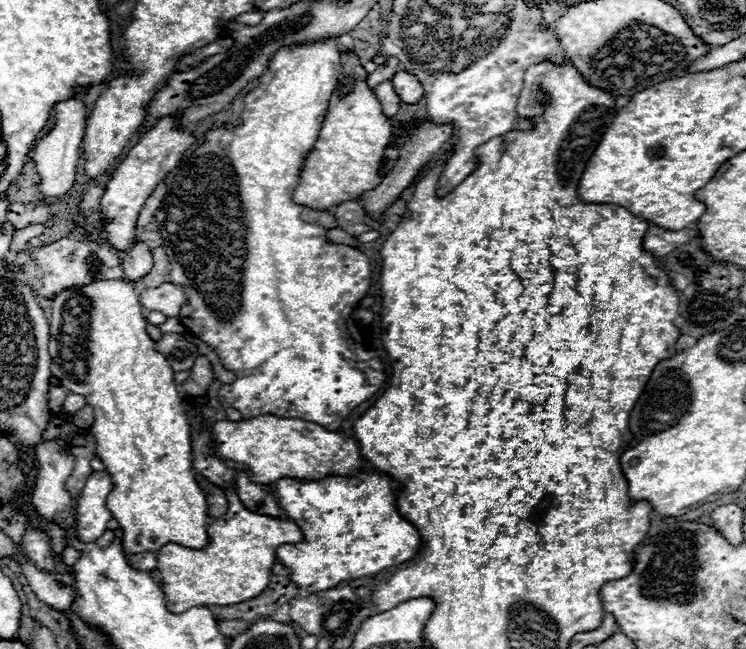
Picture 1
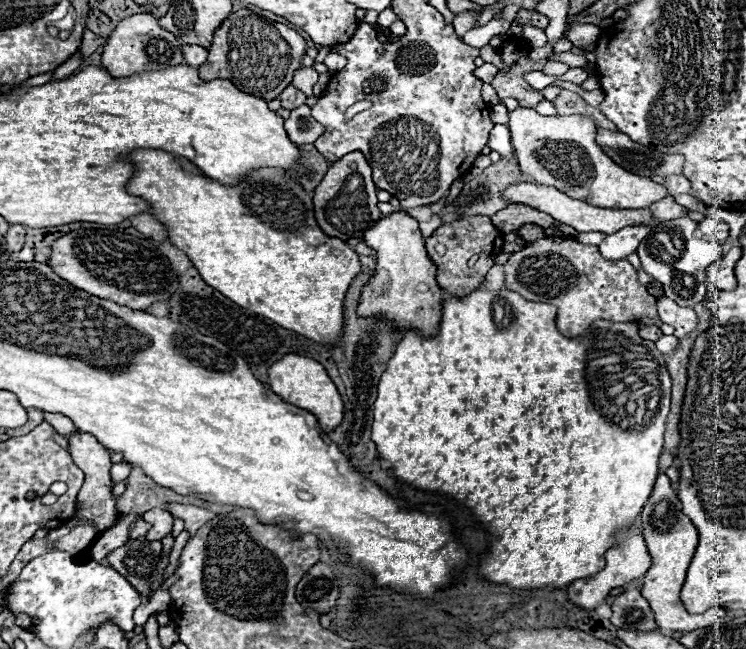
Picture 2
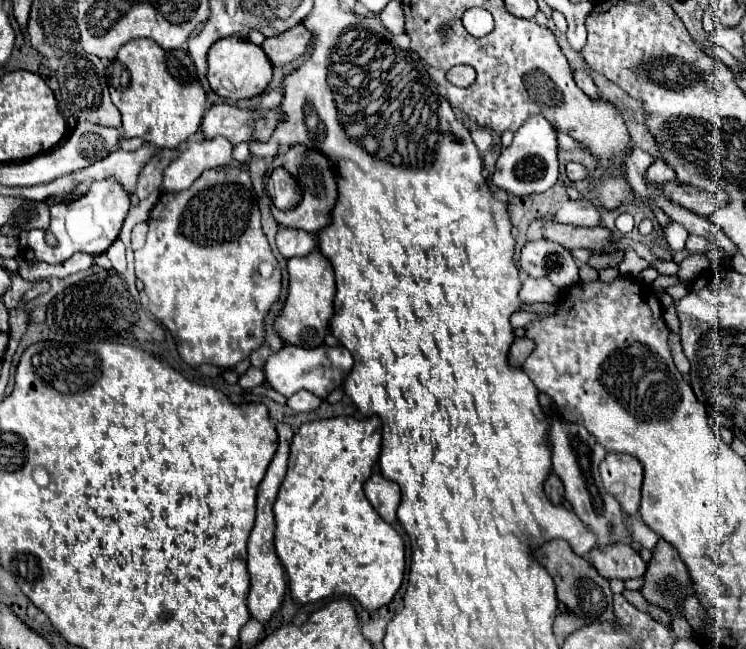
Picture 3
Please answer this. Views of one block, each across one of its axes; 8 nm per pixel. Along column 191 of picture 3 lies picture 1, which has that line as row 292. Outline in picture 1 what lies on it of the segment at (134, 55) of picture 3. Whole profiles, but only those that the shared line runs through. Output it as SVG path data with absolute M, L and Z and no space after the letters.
M94 280L88 286L68 288L54 296L50 310L48 350L52 356L52 374L70 392L86 396L86 404L94 408L90 432L96 440L96 456L104 462L114 482L106 506L122 528L124 552L160 550L170 542L192 550L206 548L208 502L192 474L188 416L174 384L174 372L166 358L156 352L154 340L146 332L148 322L134 284L126 280Z

